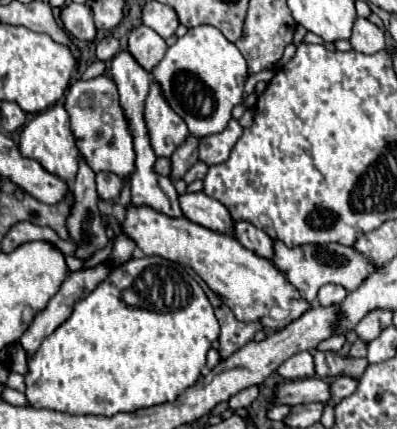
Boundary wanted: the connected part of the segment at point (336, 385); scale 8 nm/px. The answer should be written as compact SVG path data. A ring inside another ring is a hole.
M339 376L335 380L331 380L331 392L333 392L333 398L331 398L331 406L335 406L341 398L345 396L351 396L355 390L357 390L357 378L353 376Z

